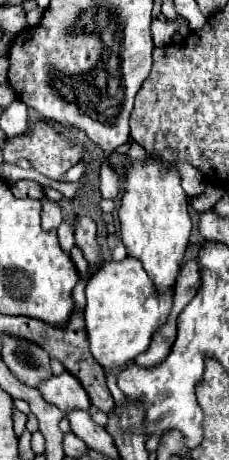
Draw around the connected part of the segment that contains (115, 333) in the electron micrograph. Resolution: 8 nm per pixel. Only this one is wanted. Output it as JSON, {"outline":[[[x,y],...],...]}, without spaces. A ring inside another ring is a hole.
{"outline":[[[126,257],[124,261],[106,261],[86,285],[84,321],[90,353],[104,369],[124,367],[150,345],[152,333],[164,325],[170,309],[172,291],[168,291],[168,299],[160,297],[138,259]]]}

